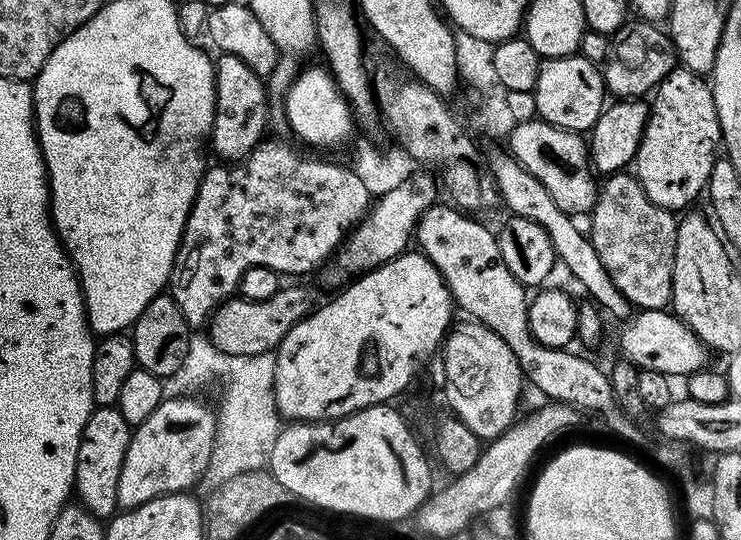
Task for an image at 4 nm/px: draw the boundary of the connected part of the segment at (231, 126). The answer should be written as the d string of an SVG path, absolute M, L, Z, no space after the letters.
M219 55L215 61L215 114L210 146L224 162L243 160L265 137L268 120L268 90L265 81L234 55Z

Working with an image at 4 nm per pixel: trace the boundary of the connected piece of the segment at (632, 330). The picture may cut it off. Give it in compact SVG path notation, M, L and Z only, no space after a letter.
M645 308L637 311L621 328L624 328L620 332L623 359L635 364L637 369L657 372L669 378L687 378L709 363L709 349L696 337L694 330L687 328L671 311Z

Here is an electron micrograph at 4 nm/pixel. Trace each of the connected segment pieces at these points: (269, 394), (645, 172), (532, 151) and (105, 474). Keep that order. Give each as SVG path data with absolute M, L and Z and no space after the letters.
M196 332L191 335L188 349L178 370L162 380L163 396L166 400L187 395L198 386L211 380L212 374L220 374L224 394L222 410L217 411L217 427L211 460L202 480L213 488L237 474L264 468L274 443L282 427L282 420L276 409L276 396L273 394L274 374L276 373L275 353L262 355L230 355L218 350L208 341L207 335Z
M675 67L651 93L647 124L634 159L634 175L642 190L646 190L646 198L673 214L691 209L708 183L708 170L714 159L712 140L720 139L711 83L701 73Z
M539 118L521 119L509 133L506 148L511 156L546 188L547 193L564 212L587 213L596 203L598 180L596 182L597 177L590 167L589 145L581 133L556 128Z
M116 406L93 409L83 428L76 459L74 490L79 503L101 520L111 519L117 513L119 507L117 502L118 479L122 464L125 462L131 433L132 426Z

